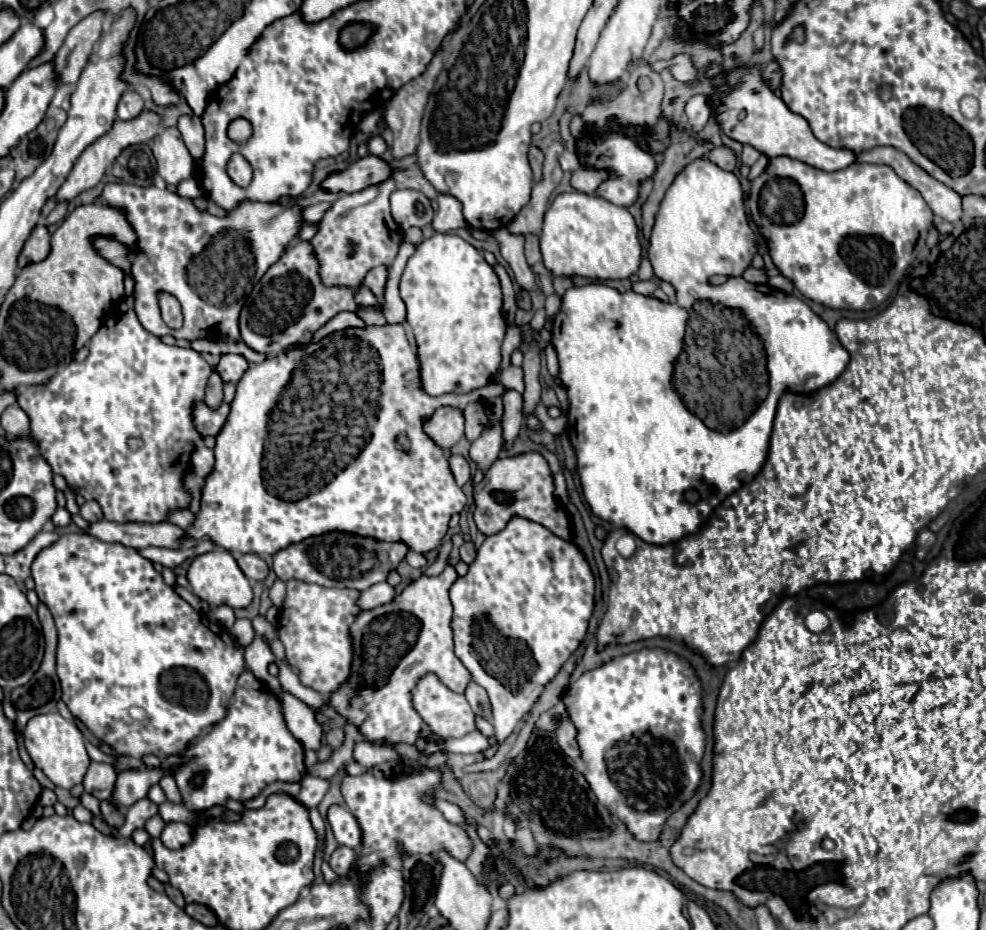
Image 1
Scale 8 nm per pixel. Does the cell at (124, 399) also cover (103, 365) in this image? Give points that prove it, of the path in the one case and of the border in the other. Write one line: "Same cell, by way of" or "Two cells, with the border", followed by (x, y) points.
Same cell, by way of (113, 383)

